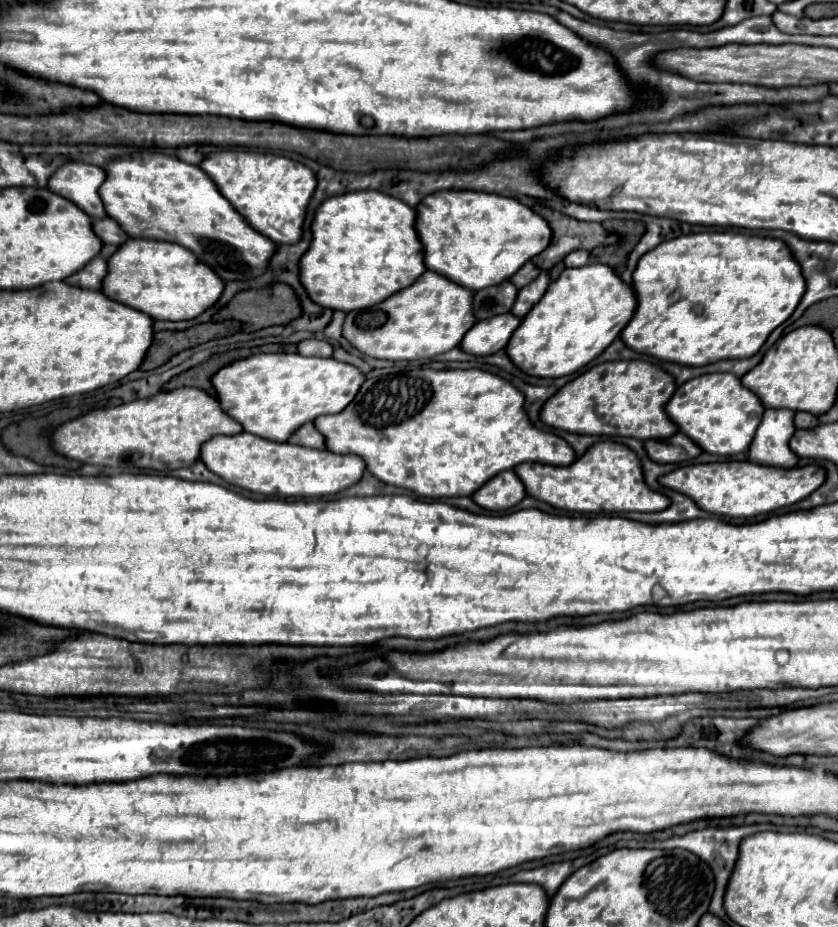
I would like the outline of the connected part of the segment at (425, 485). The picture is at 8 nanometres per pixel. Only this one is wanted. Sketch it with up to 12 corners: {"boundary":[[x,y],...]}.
{"boundary":[[478,368],[368,378],[314,426],[384,484],[472,496],[574,450]]}

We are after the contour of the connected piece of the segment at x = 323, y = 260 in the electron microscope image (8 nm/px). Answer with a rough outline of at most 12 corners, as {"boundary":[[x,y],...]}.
{"boundary":[[324,200],[298,264],[324,308],[370,308],[426,270],[414,208]]}

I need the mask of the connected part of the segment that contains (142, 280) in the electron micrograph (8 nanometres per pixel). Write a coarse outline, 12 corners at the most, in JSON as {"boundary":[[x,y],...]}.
{"boundary":[[128,238],[102,292],[154,320],[192,320],[224,282],[188,248]]}

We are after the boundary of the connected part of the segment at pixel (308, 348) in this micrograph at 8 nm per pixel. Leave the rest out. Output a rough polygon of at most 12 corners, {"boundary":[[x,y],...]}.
{"boundary":[[302,340],[296,350],[302,356],[332,356],[326,340]]}

